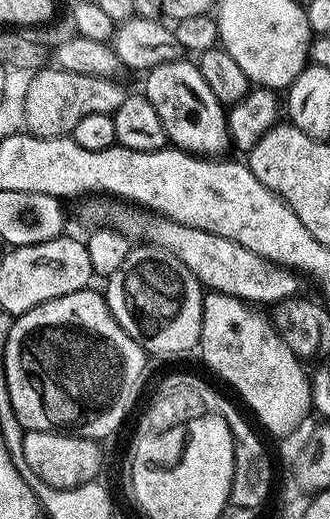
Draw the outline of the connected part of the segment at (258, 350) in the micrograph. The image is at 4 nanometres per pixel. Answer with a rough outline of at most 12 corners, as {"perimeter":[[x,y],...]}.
{"perimeter":[[205,294],[198,352],[275,437],[313,410],[269,318]]}

